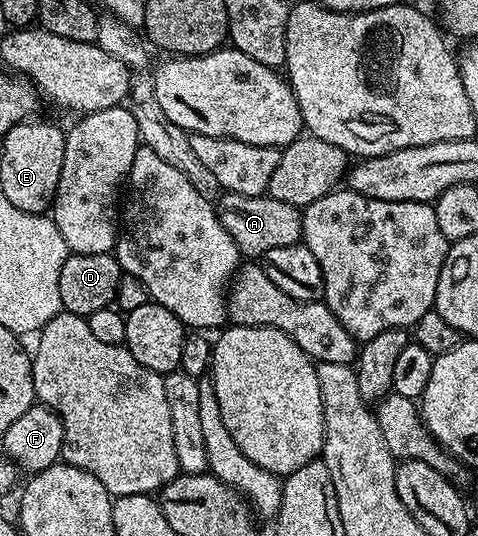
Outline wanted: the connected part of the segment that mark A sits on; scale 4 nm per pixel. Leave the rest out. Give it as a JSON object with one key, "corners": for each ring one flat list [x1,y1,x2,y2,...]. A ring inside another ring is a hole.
{"corners":[[225,192,218,201,218,220,226,231,230,231,230,239,236,244,235,252,239,256,241,253,244,259,263,258,266,251,274,247,290,247,303,238,301,210,267,195,251,197]]}

